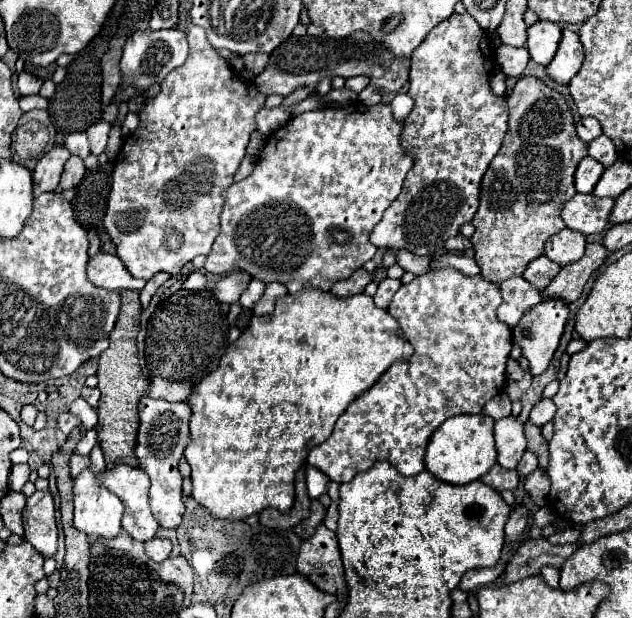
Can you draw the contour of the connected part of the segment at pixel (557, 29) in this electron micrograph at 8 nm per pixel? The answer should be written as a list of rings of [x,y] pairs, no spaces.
[[[536,21],[528,27],[526,49],[530,59],[538,65],[548,65],[558,49],[558,41],[562,37],[562,27],[552,21]]]

